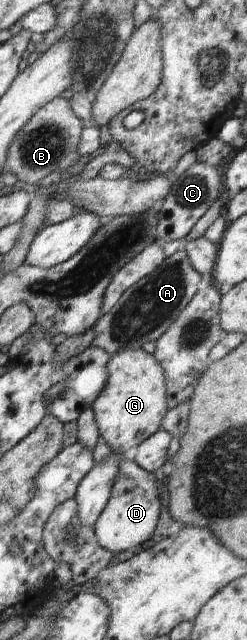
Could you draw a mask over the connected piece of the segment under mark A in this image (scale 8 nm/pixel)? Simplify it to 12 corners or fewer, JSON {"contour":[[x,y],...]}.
{"contour":[[179,249],[94,325],[112,356],[156,341],[203,278]]}

